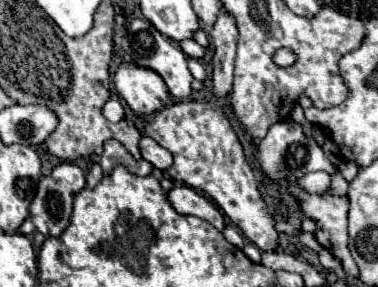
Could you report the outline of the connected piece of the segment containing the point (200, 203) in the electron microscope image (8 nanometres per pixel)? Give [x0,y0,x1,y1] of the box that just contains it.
[169,185,225,231]

